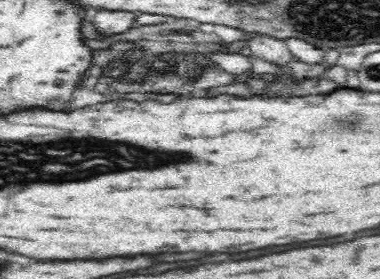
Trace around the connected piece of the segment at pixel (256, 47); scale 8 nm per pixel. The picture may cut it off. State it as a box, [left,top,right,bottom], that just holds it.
[247,34,295,67]

